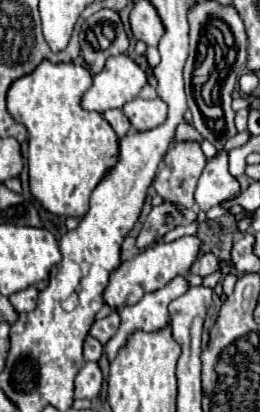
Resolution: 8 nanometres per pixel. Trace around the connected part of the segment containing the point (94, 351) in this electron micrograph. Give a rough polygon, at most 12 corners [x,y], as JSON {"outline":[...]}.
{"outline":[[88,335],[84,341],[84,359],[98,361],[104,353],[102,343]]}

